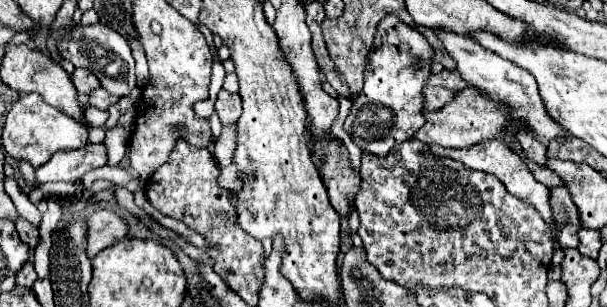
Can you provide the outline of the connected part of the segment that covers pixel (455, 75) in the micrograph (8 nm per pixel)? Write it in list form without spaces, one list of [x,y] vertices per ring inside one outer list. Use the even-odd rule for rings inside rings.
[[[441,71],[441,73],[431,73],[431,77],[427,79],[429,85],[439,85],[439,87],[445,87],[453,93],[461,91],[467,87],[467,83],[459,77],[459,71]]]

